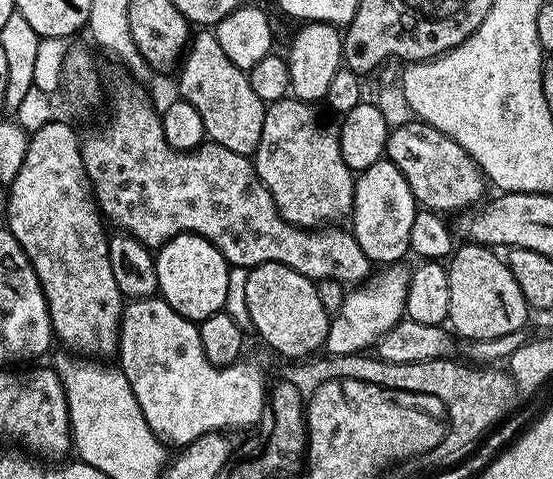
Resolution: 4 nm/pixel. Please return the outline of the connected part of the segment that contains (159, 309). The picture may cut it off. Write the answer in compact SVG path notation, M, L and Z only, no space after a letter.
M161 297L153 299L131 299L122 308L122 325L118 329L118 350L116 352L117 362L120 364L124 377L128 377L128 385L132 385L132 393L136 393L136 401L140 401L140 409L144 421L148 421L148 425L152 429L152 433L163 444L178 443L177 445L185 445L196 441L196 437L207 435L213 431L222 431L230 429L226 427L250 427L258 418L261 417L262 411L268 407L268 383L266 387L266 375L254 363L246 363L247 361L239 361L233 363L231 367L214 367L212 361L208 361L208 357L204 353L204 345L200 345L200 333L198 332L198 323L193 319L186 319L180 313L176 313L172 309L172 305L168 305L166 300Z

